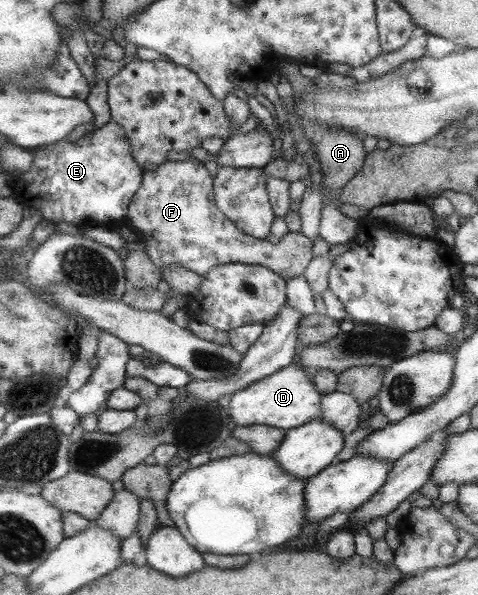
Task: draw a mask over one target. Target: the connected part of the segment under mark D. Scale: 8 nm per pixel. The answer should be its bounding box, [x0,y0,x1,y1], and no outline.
[228,363,319,430]

